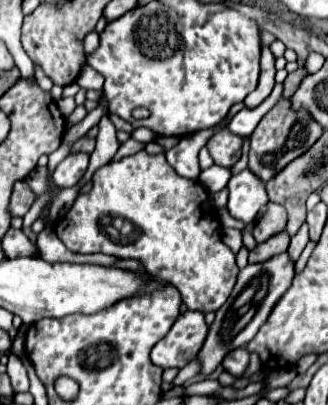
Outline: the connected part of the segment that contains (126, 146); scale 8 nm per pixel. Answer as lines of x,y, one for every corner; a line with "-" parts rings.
130,138
120,146
120,149
118,149
111,162
119,161
128,155
133,155
141,150
144,150
145,146
146,144
137,142
136,140

